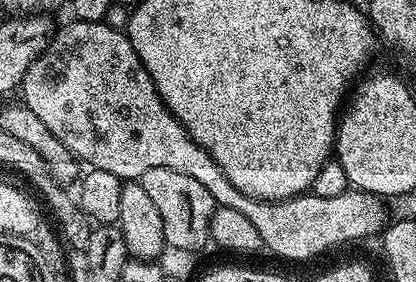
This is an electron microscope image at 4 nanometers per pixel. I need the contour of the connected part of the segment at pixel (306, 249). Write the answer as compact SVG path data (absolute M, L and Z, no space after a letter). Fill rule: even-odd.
M71 19L70 24L66 24L57 29L50 37L50 43L36 58L36 62L32 62L32 66L28 66L28 70L24 74L20 85L21 103L25 104L28 110L32 110L32 114L40 117L40 122L44 122L44 126L48 126L48 130L52 130L52 134L56 134L56 138L60 138L60 142L64 142L64 146L68 146L68 150L83 165L90 168L99 168L100 170L108 170L108 174L116 174L116 178L120 178L124 182L141 181L144 170L152 170L155 166L164 166L167 170L176 170L180 174L188 174L188 178L196 178L196 182L200 182L200 186L204 186L204 190L208 190L208 194L212 194L215 205L228 210L240 210L240 214L244 214L244 218L249 218L253 228L260 233L263 249L274 256L279 256L282 260L314 260L317 256L325 254L329 248L334 248L337 244L346 244L349 240L366 240L369 236L377 237L379 233L387 227L386 208L379 197L374 196L371 192L360 192L351 190L344 194L338 195L336 198L320 198L313 194L303 194L301 196L293 196L290 200L257 200L251 196L246 196L240 190L236 190L236 186L232 186L232 182L228 182L228 176L224 174L224 170L220 170L220 166L216 166L216 162L212 158L212 154L208 154L208 150L204 150L204 146L197 144L195 140L188 134L188 130L184 130L184 126L175 116L170 113L168 106L162 100L160 94L156 90L156 86L152 82L152 78L148 74L148 70L144 70L144 62L140 62L140 58L136 54L136 50L132 50L132 42L126 37L125 31L121 28L113 28L104 22L84 22L83 20Z

